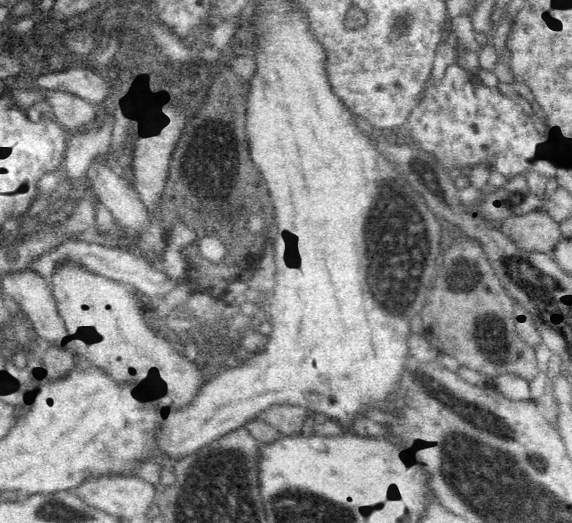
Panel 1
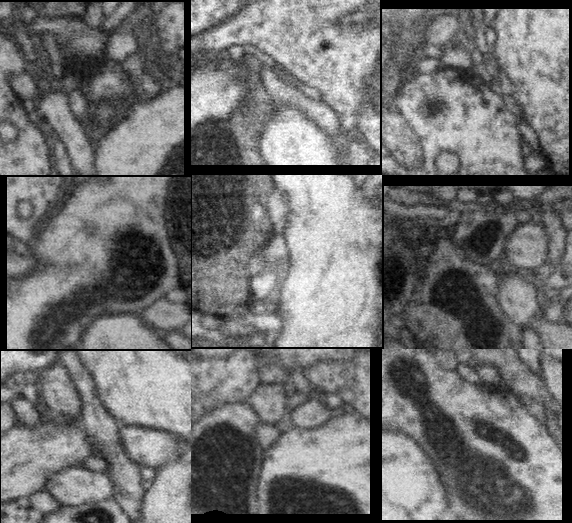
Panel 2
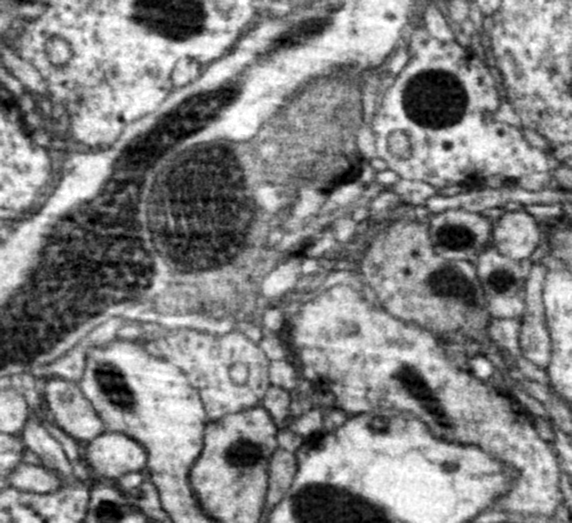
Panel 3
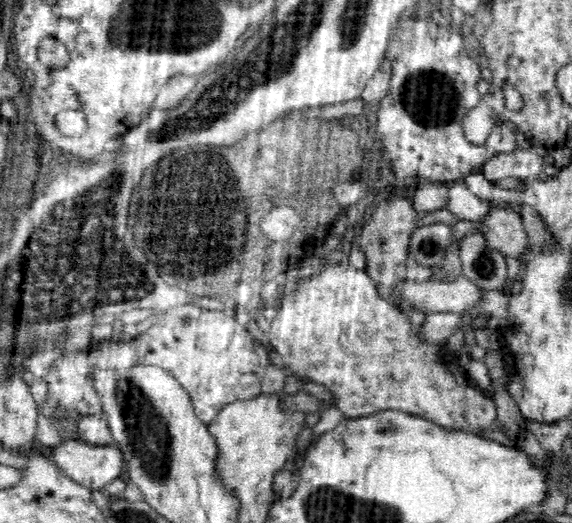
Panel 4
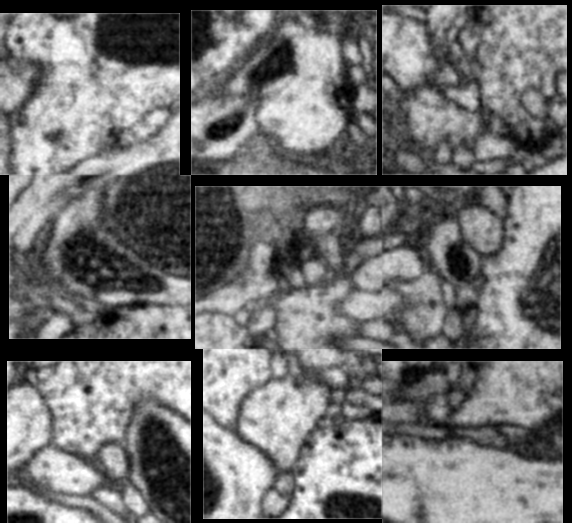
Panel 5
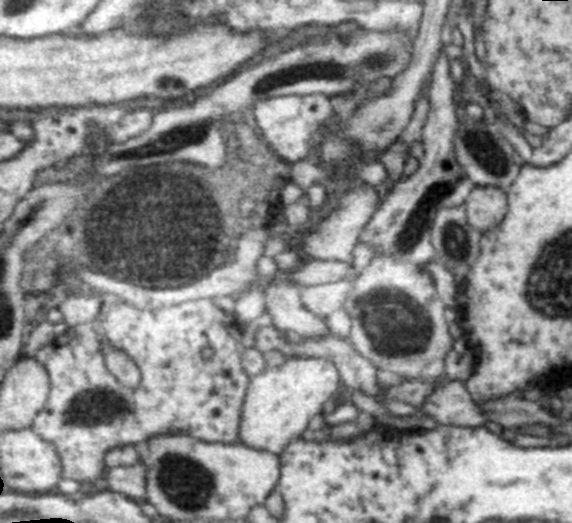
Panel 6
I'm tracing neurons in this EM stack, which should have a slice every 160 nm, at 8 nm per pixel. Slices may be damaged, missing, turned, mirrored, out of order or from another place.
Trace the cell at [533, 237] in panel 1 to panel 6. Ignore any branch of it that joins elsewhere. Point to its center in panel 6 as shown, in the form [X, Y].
[486, 207]

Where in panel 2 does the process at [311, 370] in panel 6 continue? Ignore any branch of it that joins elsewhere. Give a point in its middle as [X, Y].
[199, 498]

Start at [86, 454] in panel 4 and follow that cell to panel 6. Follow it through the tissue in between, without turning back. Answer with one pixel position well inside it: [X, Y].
[28, 462]

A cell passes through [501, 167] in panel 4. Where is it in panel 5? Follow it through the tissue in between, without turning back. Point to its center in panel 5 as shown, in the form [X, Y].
[490, 147]

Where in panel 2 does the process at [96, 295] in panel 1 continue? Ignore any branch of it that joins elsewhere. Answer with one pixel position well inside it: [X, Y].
[144, 384]

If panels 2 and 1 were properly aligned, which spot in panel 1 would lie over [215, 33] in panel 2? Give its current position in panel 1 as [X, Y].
[217, 43]

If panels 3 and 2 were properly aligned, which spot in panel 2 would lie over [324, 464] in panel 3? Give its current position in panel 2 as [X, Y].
[312, 454]

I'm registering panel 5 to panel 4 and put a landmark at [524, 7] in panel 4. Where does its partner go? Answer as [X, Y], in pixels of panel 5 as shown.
[518, 12]

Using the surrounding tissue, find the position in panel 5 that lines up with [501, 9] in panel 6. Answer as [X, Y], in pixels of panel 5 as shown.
[495, 14]

